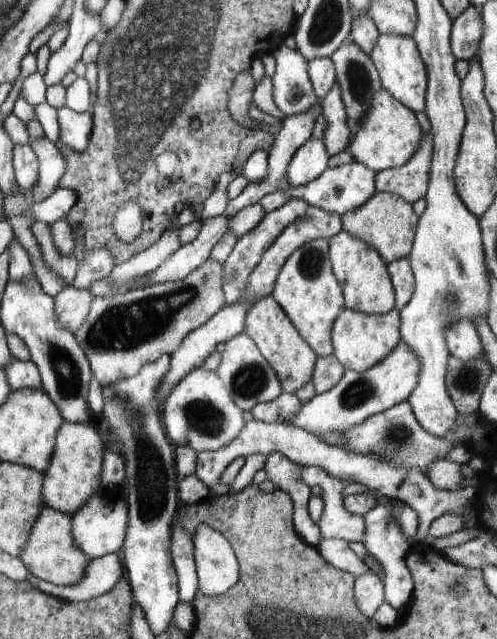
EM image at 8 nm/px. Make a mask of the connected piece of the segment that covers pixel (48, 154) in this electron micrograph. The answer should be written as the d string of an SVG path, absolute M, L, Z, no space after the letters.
M29 135L28 144L38 157L38 183L33 193L28 193L37 203L49 197L51 190L58 187L61 176L66 170L66 161L57 146L45 135L43 137Z

